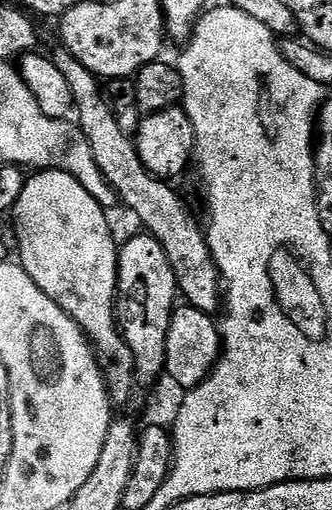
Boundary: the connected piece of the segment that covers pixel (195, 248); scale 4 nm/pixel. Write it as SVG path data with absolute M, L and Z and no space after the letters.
M54 42L48 49L48 55L50 61L60 69L60 74L64 74L72 90L74 112L78 116L76 124L81 128L88 146L92 146L92 158L96 158L96 166L100 166L100 172L113 186L123 206L125 204L130 208L146 226L145 231L156 238L160 246L164 246L164 254L168 254L168 262L172 262L172 270L176 274L181 299L189 307L201 312L217 313L224 300L224 285L203 227L199 223L194 224L185 202L167 181L150 175L139 158L135 141L120 130L117 113L106 99L99 77L93 76L88 66L76 62L76 58L72 58L72 54L60 42Z

